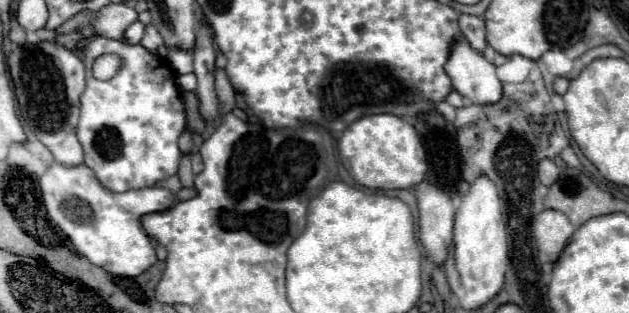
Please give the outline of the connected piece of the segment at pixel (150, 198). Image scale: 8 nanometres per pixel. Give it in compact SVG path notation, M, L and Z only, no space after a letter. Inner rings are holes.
M55 164L41 176L39 184L43 188L49 218L65 232L73 248L91 264L101 266L115 276L139 276L157 262L153 242L141 226L141 216L163 212L173 206L173 194L167 188L151 186L113 194L99 184L91 168L85 164L75 168Z

